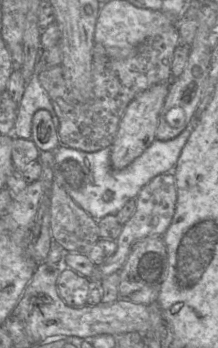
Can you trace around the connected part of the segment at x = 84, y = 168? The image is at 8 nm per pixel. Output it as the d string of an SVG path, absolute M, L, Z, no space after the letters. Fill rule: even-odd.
M195 112L185 130L177 137L153 143L131 164L122 170L116 170L110 162L111 148L106 147L96 152L84 152L65 145L59 145L54 152L53 181L62 187L67 194L91 217L99 220L107 215L116 215L131 199L136 199L140 190L154 177L169 173L177 165L179 156L189 136L198 124ZM110 190L113 198L105 202L102 195Z

